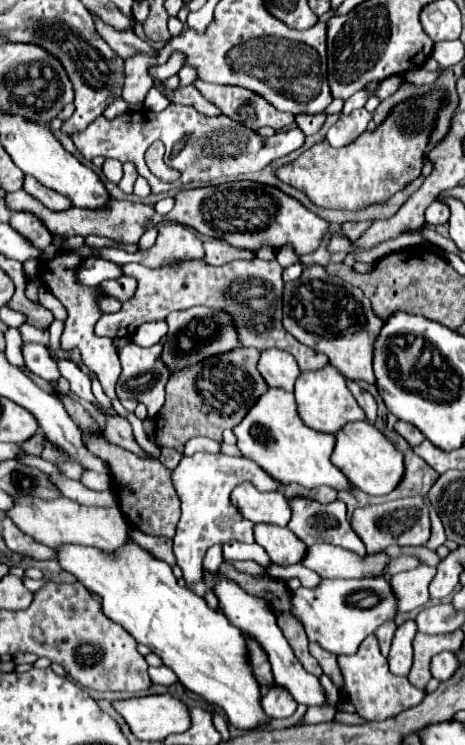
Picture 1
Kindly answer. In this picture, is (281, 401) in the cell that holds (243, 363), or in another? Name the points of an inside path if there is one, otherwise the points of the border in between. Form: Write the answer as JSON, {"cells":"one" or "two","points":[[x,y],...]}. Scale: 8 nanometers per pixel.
{"cells":"two","points":[[232,429],[243,420],[245,414],[249,412],[249,408],[265,394],[268,387]]}

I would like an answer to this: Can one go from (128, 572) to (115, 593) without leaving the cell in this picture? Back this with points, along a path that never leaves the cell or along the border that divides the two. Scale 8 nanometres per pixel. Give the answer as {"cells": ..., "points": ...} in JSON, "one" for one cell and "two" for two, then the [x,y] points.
{"cells":"one","points":[[119,583]]}

